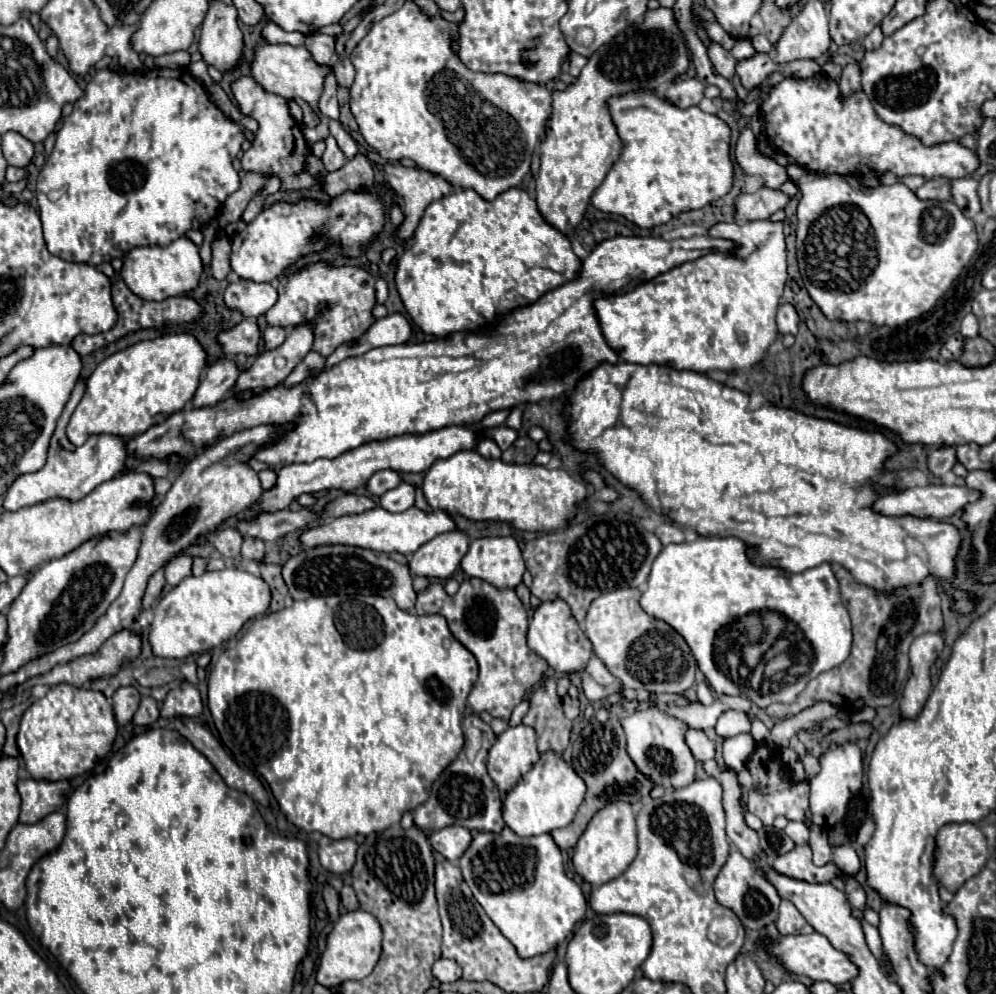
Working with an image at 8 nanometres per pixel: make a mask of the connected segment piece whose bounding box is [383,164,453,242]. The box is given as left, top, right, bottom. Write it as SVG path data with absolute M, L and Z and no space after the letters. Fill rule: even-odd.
M401 164L383 166L383 174L389 180L393 192L399 196L401 210L405 216L403 224L395 230L393 236L403 242L409 242L425 208L431 202L451 194L453 186L439 174L431 174L423 168L405 168Z

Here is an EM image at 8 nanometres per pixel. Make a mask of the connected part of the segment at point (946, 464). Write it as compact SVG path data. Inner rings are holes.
M955 448L929 450L929 454L927 454L927 466L929 466L929 472L931 472L935 478L941 478L943 474L947 474L947 472L953 468L955 462L957 462Z

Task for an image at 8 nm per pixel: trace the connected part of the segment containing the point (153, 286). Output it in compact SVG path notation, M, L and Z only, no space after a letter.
M177 238L167 246L139 246L125 254L121 278L143 300L165 300L169 296L179 296L197 288L203 272L203 262L199 256L199 246L189 238Z

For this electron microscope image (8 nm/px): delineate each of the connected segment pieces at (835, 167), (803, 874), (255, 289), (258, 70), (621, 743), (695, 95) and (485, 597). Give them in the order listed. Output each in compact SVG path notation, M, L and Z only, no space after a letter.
M815 74L811 78L783 78L779 84L771 86L769 96L761 104L761 116L765 122L765 132L769 142L781 154L791 156L797 164L807 170L825 172L825 174L841 174L841 176L875 176L881 178L887 172L893 172L897 178L907 176L923 176L955 180L971 174L979 166L979 158L973 150L963 148L959 142L943 142L935 146L925 146L915 136L907 136L895 124L887 124L877 118L871 102L863 92L855 92L847 98L841 98L839 84L825 74Z
M795 846L791 852L779 856L773 862L773 870L803 882L829 882L831 878L839 876L839 868L831 862L827 866L815 866L811 862L811 848L809 846Z
M237 280L225 290L225 304L233 310L239 310L245 318L257 318L265 314L275 302L277 290L271 284Z
M261 44L253 50L251 60L251 76L253 80L267 92L279 94L283 98L303 98L311 104L311 108L317 108L325 74L329 72L329 66L319 66L313 62L309 50L305 46L289 46L289 44Z
M609 718L605 724L593 722L593 724L583 728L581 738L573 744L573 750L571 750L571 768L587 784L587 794L585 794L585 800L579 806L573 822L565 828L559 828L559 830L551 832L555 844L561 850L569 850L577 844L577 840L583 834L585 826L589 824L591 816L597 810L601 810L605 804L617 802L617 800L623 800L623 802L629 802L629 804L639 804L645 798L649 798L651 790L655 788L655 784L651 784L651 780L647 780L647 776L643 776L643 772L639 772L635 768L635 762L627 756L625 732L623 732L621 722L617 718Z
M689 78L689 80L679 80L679 82L671 84L663 96L669 102L677 104L679 108L689 108L689 106L695 106L701 102L703 90L705 90L705 84L701 80Z
M469 578L461 582L459 592L451 598L443 590L441 582L433 582L425 592L417 594L415 612L445 616L451 634L477 658L479 678L467 698L467 704L477 714L487 710L493 718L509 720L511 710L549 668L547 662L541 656L535 656L535 652L531 652L525 642L529 618L513 590L497 590L489 582Z

